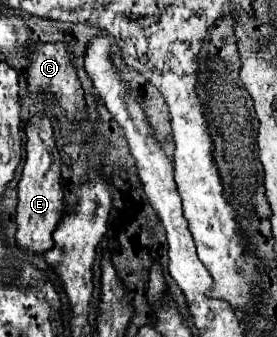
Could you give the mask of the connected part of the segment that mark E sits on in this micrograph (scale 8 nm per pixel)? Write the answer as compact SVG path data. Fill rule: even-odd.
M35 116L25 126L27 136L27 158L23 166L23 176L19 180L19 204L17 204L17 246L31 250L33 254L43 254L51 250L53 232L57 228L61 210L63 210L63 188L61 188L61 156L55 146L55 134L51 120L45 116Z

